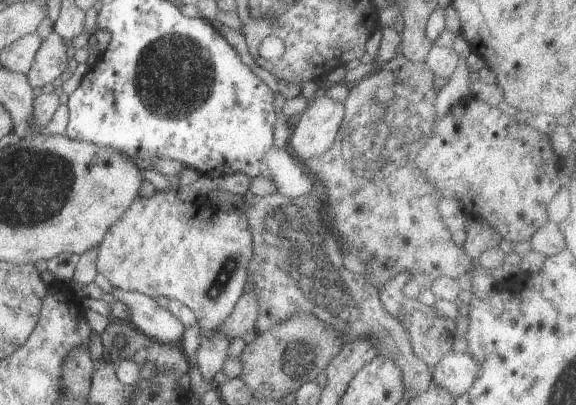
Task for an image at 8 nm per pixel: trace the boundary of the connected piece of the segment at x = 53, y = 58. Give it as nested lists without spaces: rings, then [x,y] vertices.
[[[55,30],[41,42],[34,64],[25,74],[33,88],[59,83],[60,74],[67,68],[68,44]]]

